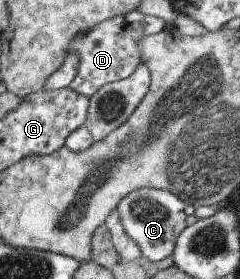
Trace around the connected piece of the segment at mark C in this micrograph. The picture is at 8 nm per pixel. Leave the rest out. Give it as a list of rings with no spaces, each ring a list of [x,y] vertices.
[[[143,188],[136,189],[123,197],[118,203],[117,210],[124,230],[138,245],[142,256],[151,261],[160,262],[173,255],[178,236],[187,227],[187,215],[184,212],[186,206],[185,201],[173,192],[155,188]]]

